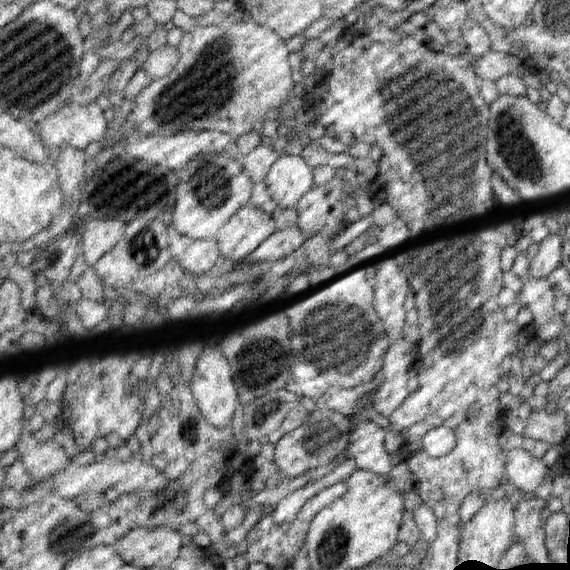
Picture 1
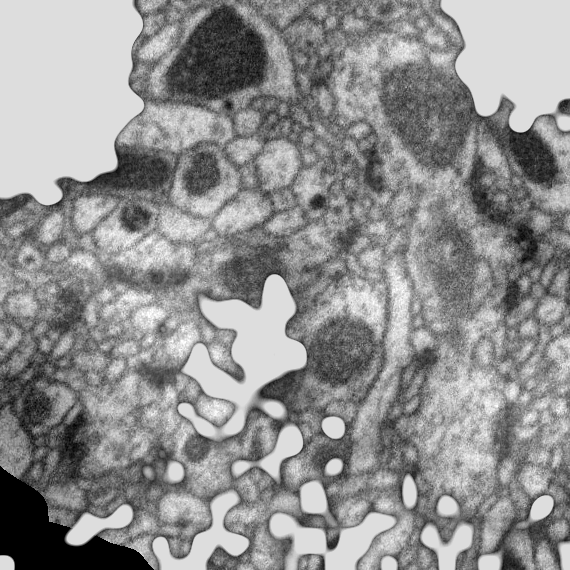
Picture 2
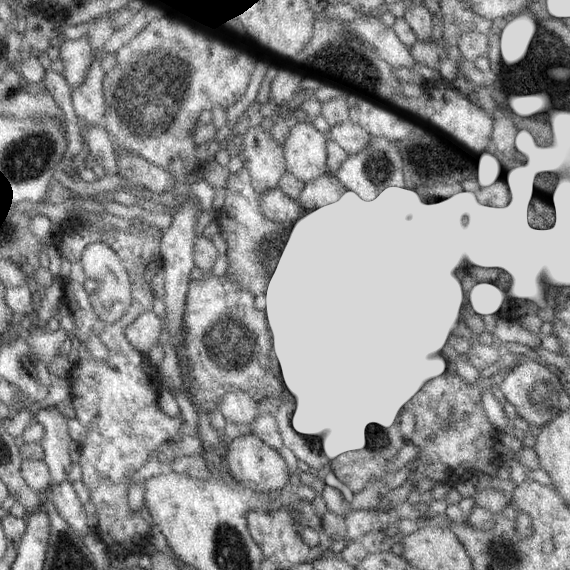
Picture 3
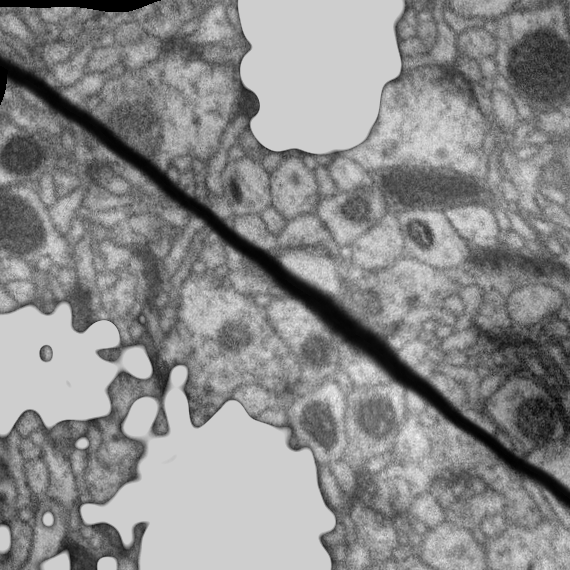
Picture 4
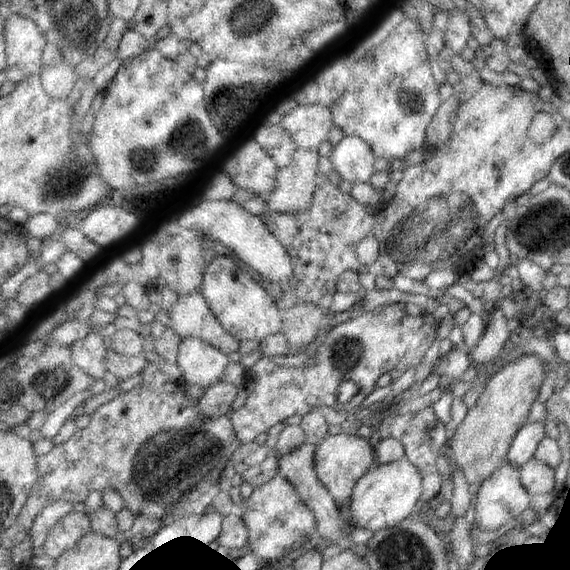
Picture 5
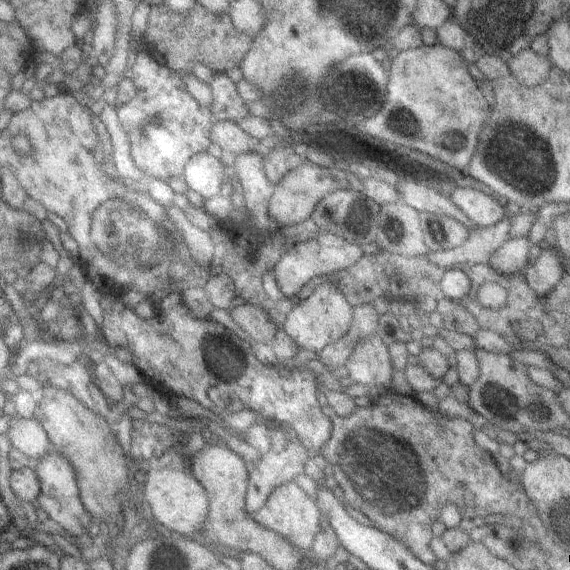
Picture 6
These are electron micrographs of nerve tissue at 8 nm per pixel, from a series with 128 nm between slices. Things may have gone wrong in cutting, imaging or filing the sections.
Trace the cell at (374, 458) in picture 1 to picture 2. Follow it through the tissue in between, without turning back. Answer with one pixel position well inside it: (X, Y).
(365, 439)

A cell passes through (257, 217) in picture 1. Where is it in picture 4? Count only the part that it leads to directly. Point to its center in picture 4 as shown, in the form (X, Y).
(303, 231)

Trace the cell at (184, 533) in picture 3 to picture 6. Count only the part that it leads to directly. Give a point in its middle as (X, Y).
(179, 503)

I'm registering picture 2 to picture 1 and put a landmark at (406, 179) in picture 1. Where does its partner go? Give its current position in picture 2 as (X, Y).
(401, 160)

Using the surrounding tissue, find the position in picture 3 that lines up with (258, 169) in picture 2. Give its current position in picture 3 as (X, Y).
(319, 152)

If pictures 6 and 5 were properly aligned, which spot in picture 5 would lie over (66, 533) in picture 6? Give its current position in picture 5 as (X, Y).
(498, 527)

